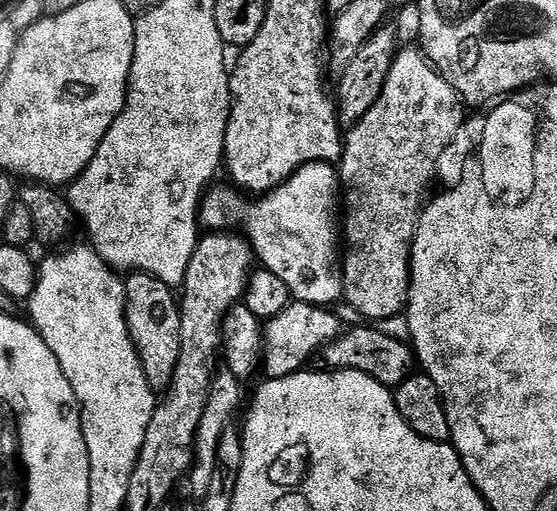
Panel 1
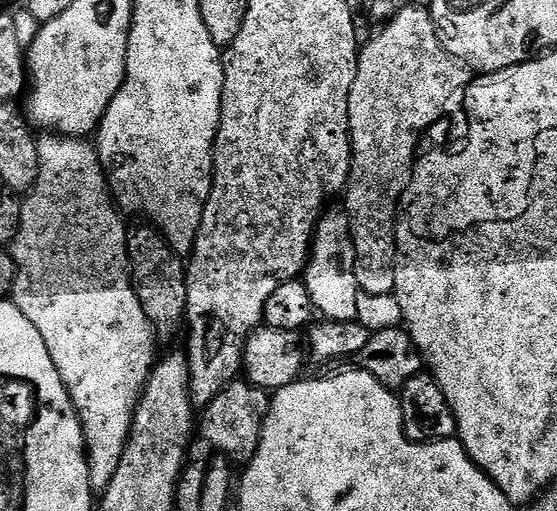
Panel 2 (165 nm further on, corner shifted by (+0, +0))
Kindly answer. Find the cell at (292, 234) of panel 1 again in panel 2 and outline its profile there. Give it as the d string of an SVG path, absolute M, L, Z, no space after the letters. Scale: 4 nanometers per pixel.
M329 207L316 223L312 250L309 252L308 265L304 271L304 281L311 301L325 319L348 323L355 321L361 291L357 284L356 255L350 222L343 207Z

